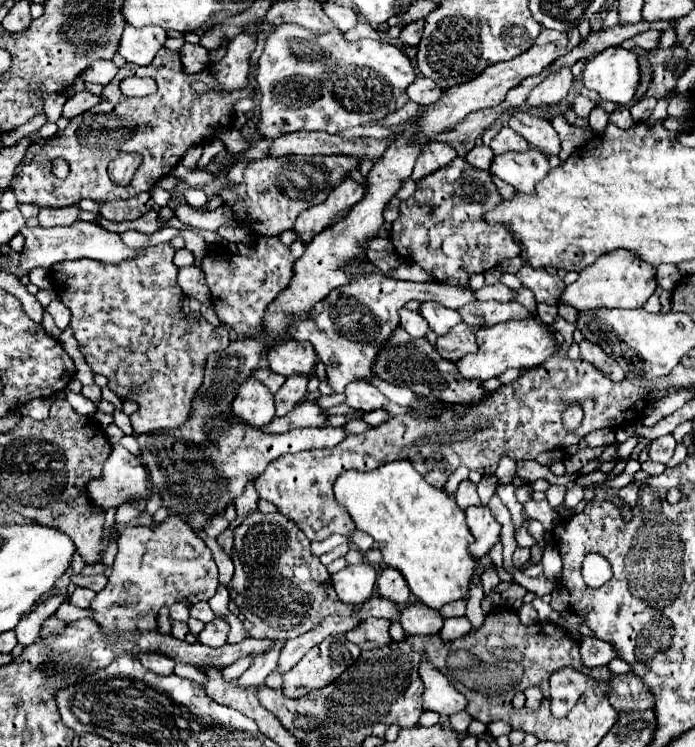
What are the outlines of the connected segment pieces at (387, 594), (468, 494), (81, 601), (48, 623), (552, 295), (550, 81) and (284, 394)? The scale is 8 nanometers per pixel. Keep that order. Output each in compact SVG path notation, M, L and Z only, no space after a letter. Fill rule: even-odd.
M386 568L378 578L378 596L396 604L406 604L410 600L410 590L404 576L398 570Z
M466 480L460 484L458 492L456 492L456 502L462 510L466 510L466 506L480 506L480 498L478 498L478 492L476 492L476 486Z
M76 588L76 592L68 598L68 602L80 606L80 608L88 608L92 602L92 596L96 596L96 592L88 590L88 588Z
M46 618L42 628L40 628L40 638L44 636L50 636L50 634L60 634L60 630L64 630L70 622L66 620L60 620L60 618Z
M522 266L518 278L522 278L524 288L534 292L538 302L546 302L546 304L556 304L556 300L566 288L566 284L556 274L548 274L544 268L534 270L532 266Z
M560 68L558 72L552 72L544 82L540 82L528 96L530 106L550 106L558 104L566 98L572 84L572 72L570 68Z
M292 374L292 378L286 378L284 386L274 394L276 416L288 414L296 404L302 402L302 398L306 398L308 380L310 380L310 376L304 378L304 376L300 376L300 374Z

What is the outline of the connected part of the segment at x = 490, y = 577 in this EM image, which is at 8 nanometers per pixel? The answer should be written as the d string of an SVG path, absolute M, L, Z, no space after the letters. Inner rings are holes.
M492 566L490 570L486 570L482 574L482 584L484 584L484 594L488 594L490 590L494 590L498 584L500 584L500 578L498 578L498 570L496 566Z

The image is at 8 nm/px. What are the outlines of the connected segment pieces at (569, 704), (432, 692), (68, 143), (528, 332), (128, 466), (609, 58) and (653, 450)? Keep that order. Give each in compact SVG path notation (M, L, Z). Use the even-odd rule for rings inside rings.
M560 670L550 678L550 696L552 696L552 714L556 718L566 716L564 712L572 710L578 698L598 682L576 670Z
M422 658L420 676L426 686L422 694L424 710L432 710L442 716L452 716L464 710L466 698L452 686L452 682L436 666L428 662L428 658Z
M160 48L156 58L148 64L148 66L132 66L130 62L126 66L122 66L118 70L118 74L112 78L110 84L106 84L102 88L102 94L100 94L100 102L94 106L94 130L88 134L84 132L78 132L76 136L72 138L66 138L66 136L54 136L54 138L48 138L46 142L38 142L34 146L28 148L26 152L26 158L20 166L20 172L14 176L12 180L12 186L14 186L14 192L18 196L18 202L32 202L32 204L38 204L38 206L52 206L52 208L60 208L60 206L70 206L70 204L78 204L80 200L88 198L88 200L94 200L94 202L112 202L112 200L126 200L126 198L132 198L140 192L146 192L148 188L152 188L164 174L172 172L178 162L182 160L184 152L196 144L204 144L208 142L210 138L216 138L222 130L228 130L234 122L234 104L242 98L254 98L254 84L248 82L244 88L236 88L236 90L222 90L218 80L210 74L210 70L200 70L198 74L184 74L182 70L182 62L180 62L180 52L176 50L170 50L170 48ZM126 76L152 76L156 82L158 82L158 92L154 96L146 96L146 98L128 98L122 94L120 90L120 82L126 78ZM194 80L202 80L210 86L210 92L196 98L192 92L190 92L190 84ZM118 152L142 152L144 160L142 160L142 166L136 170L134 178L132 178L132 184L128 186L116 186L110 178L108 178L108 164L110 160L116 158ZM54 158L66 158L68 164L70 164L70 174L66 180L58 180L54 174L52 174L52 160Z
M538 318L508 320L502 324L494 324L490 328L480 328L476 340L478 340L478 352L464 356L460 362L456 362L456 366L464 378L476 378L480 382L488 378L496 378L508 368L538 366L558 350L554 334Z
M114 446L108 462L104 462L102 476L104 478L88 484L88 494L96 506L108 510L112 506L126 504L138 494L148 500L148 474L124 446Z
M610 46L584 66L584 86L596 90L602 100L620 106L632 104L640 80L638 56L632 50Z
M662 436L662 438L656 438L650 442L648 446L648 456L650 460L654 462L662 462L662 464L668 464L668 460L672 458L674 454L674 448L676 448L676 440L672 436Z

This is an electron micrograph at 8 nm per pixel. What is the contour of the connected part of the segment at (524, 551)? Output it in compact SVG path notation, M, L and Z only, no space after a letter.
M518 546L513 554L514 565L522 570L528 564L528 560L530 560L530 548Z

